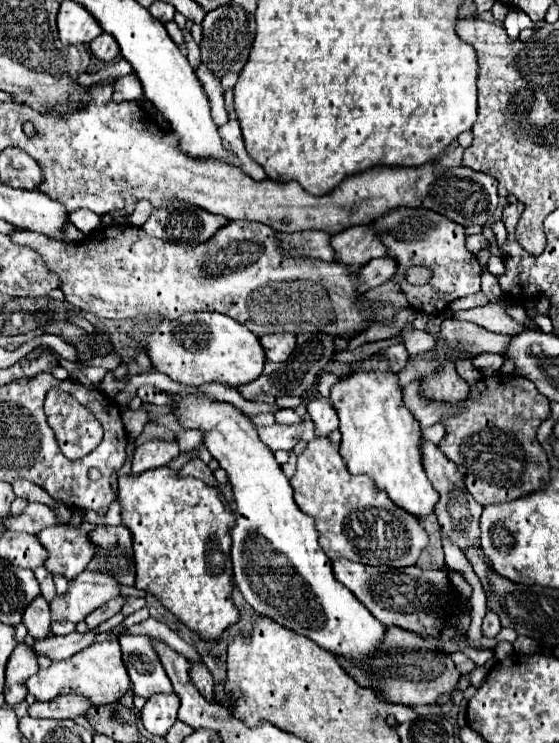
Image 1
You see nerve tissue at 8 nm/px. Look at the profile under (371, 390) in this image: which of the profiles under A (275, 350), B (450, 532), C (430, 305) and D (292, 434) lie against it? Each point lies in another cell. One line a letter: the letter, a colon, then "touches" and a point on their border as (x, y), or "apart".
A: apart
B: touches (427, 476)
C: apart
D: apart

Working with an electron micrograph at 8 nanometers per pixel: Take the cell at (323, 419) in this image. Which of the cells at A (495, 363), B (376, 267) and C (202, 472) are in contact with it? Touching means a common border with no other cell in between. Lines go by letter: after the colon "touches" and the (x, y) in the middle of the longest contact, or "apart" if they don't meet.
A: apart
B: apart
C: apart

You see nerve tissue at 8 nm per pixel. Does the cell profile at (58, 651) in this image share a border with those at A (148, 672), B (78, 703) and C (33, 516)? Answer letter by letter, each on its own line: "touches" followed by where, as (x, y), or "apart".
A: apart
B: apart
C: apart

